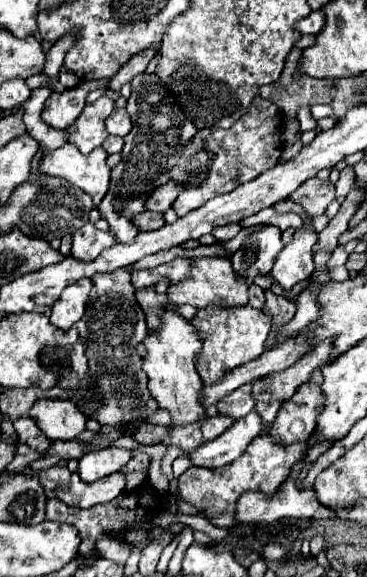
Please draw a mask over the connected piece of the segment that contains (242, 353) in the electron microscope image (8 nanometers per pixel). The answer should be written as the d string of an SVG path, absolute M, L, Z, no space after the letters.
M212 304L206 306L206 310L198 310L190 322L196 326L202 338L202 350L197 356L196 370L206 386L226 376L234 366L258 358L266 348L264 344L272 326L270 314L264 314L262 310L256 310L252 306L220 306L220 304Z

